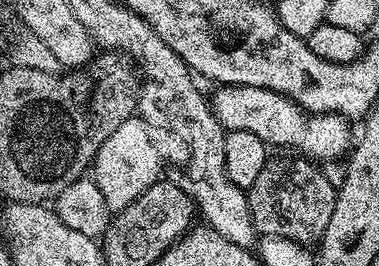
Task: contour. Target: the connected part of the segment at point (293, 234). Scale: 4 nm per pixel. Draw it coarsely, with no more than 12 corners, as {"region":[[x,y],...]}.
{"region":[[300,156],[271,157],[247,189],[261,235],[305,246],[337,187]]}

